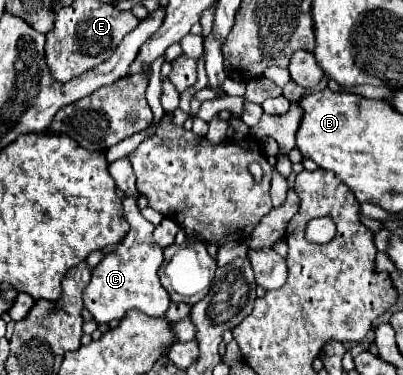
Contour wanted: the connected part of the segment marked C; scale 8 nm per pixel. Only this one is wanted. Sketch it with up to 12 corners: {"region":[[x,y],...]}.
{"region":[[130,161],[110,163],[130,231],[92,269],[84,307],[98,325],[170,307],[154,225]]}

